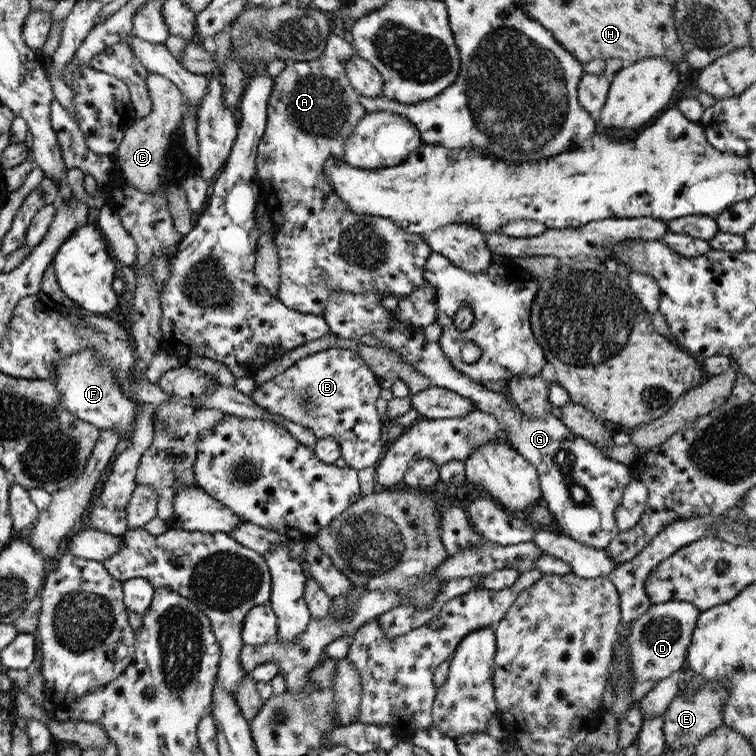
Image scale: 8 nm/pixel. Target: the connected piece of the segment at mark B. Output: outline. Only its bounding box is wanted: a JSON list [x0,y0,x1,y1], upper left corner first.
[250,348,386,471]

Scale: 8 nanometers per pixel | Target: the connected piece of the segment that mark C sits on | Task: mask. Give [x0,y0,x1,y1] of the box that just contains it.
[116,74,184,193]

